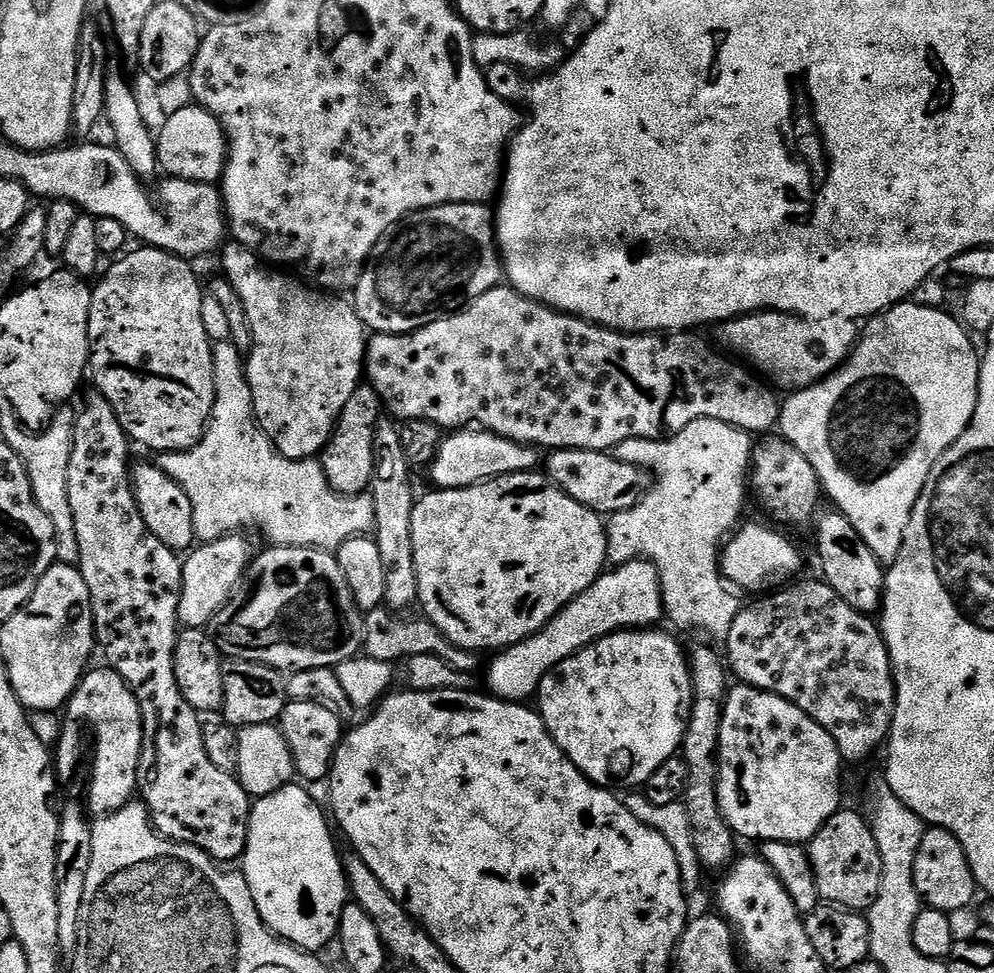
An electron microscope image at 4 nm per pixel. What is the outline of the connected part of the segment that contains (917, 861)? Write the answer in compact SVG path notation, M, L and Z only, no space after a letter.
M929 827L925 831L922 846L918 846L918 858L914 858L914 886L921 901L939 912L957 914L971 906L978 885L970 870L966 850L962 850L962 842L958 842L950 830Z

